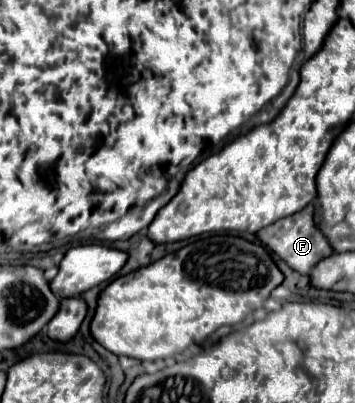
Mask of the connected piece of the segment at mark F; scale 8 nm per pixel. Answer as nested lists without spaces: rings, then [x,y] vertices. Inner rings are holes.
[[[308,204],[304,210],[300,210],[298,214],[292,214],[290,218],[282,218],[280,222],[266,226],[266,230],[258,232],[258,238],[300,274],[310,274],[310,270],[322,258],[332,254],[332,246],[328,244],[326,236],[320,232],[320,228],[316,228],[316,224],[314,224],[314,204]]]

